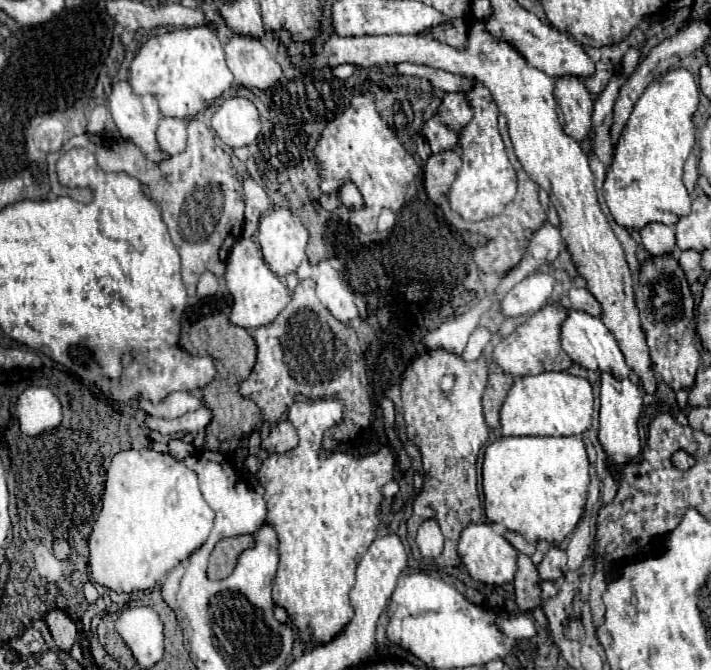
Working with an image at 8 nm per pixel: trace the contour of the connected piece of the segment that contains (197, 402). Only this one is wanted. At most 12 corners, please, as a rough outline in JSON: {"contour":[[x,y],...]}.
{"contour":[[173,392],[159,404],[139,406],[155,418],[179,418],[203,406],[191,392]]}

